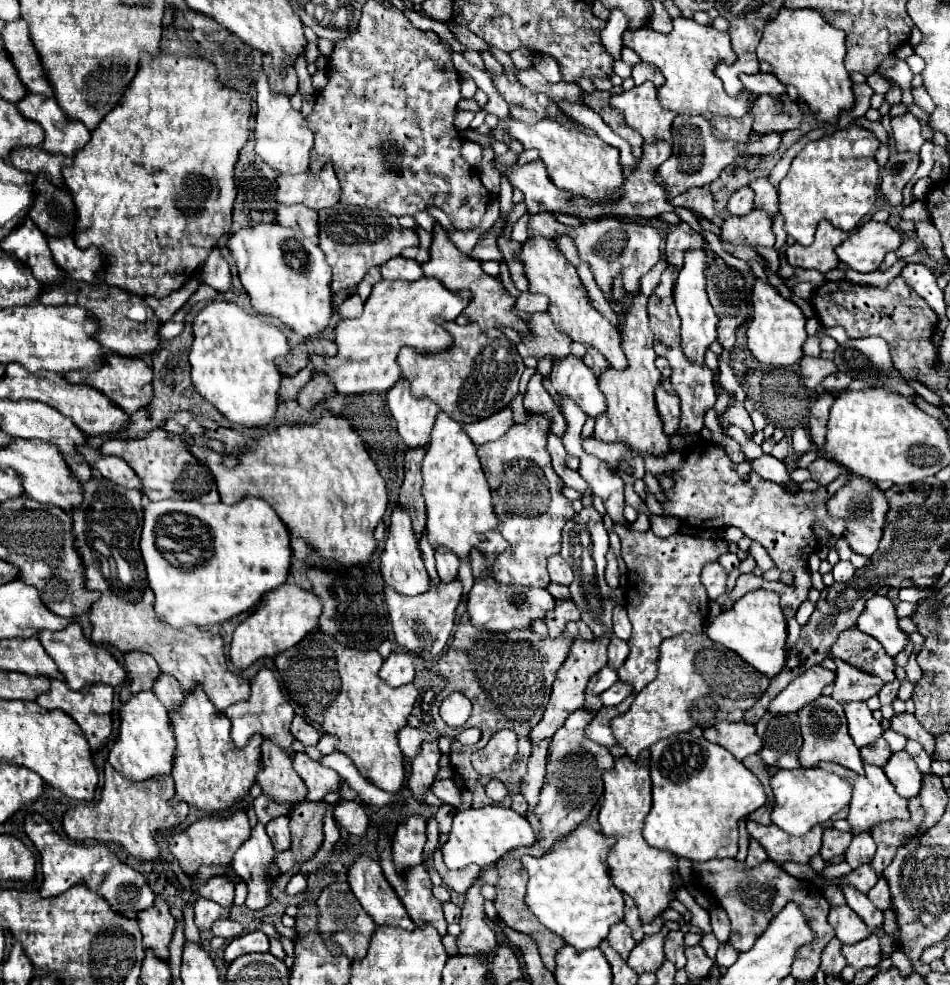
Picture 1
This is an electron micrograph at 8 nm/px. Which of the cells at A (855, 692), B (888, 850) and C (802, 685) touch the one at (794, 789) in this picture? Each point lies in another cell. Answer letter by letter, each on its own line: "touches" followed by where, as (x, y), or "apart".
A: apart
B: apart
C: apart

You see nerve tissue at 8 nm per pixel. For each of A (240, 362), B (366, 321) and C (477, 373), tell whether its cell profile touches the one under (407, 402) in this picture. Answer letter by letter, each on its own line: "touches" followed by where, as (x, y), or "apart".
A: apart
B: touches (393, 385)
C: touches (419, 398)

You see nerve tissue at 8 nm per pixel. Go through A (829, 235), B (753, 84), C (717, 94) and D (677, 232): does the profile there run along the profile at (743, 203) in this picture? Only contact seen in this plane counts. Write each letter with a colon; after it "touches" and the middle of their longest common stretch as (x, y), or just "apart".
A: apart
B: apart
C: apart
D: apart

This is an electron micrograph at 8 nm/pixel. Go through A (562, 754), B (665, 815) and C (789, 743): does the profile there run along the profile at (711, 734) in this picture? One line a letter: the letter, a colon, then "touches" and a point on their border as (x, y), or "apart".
A: apart
B: touches (723, 747)
C: touches (762, 744)

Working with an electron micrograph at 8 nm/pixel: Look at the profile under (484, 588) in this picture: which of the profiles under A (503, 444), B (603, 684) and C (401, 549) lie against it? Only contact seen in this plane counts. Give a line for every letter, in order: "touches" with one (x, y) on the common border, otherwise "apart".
A: touches (512, 585)
B: apart
C: apart

